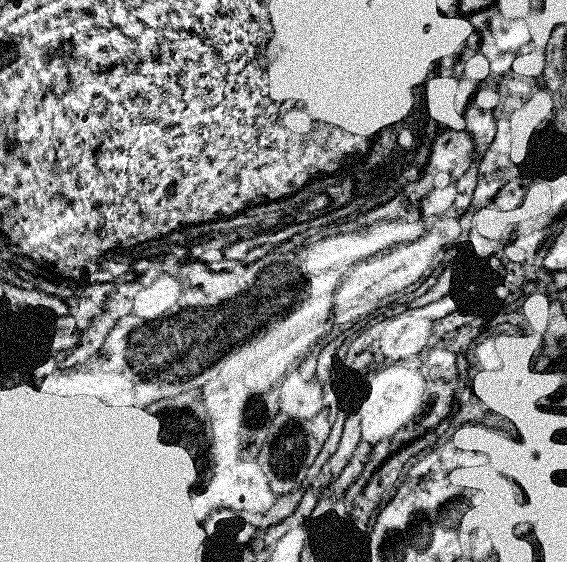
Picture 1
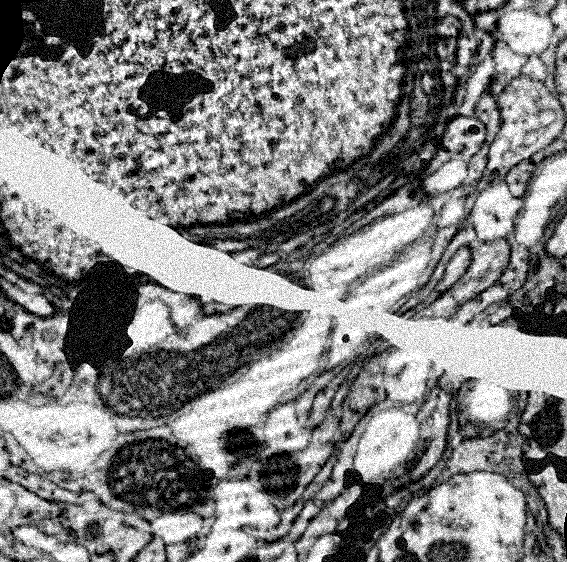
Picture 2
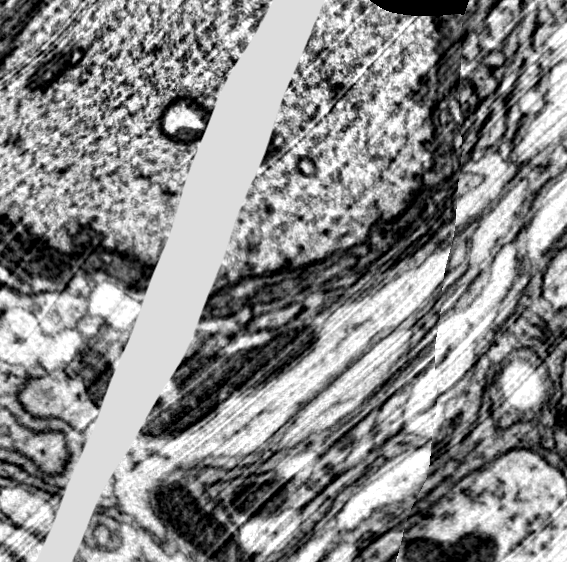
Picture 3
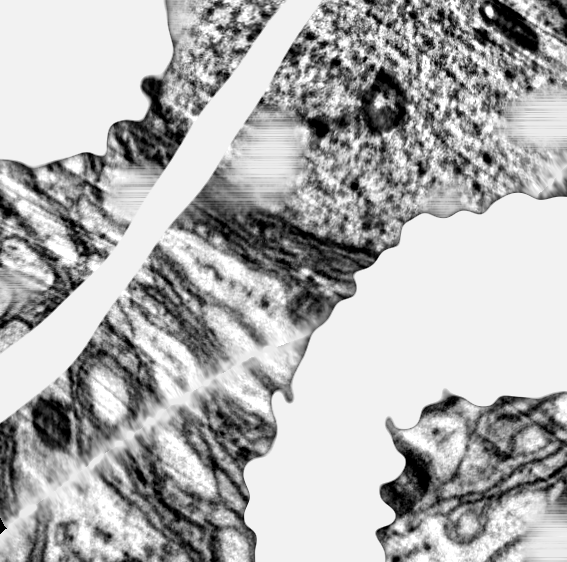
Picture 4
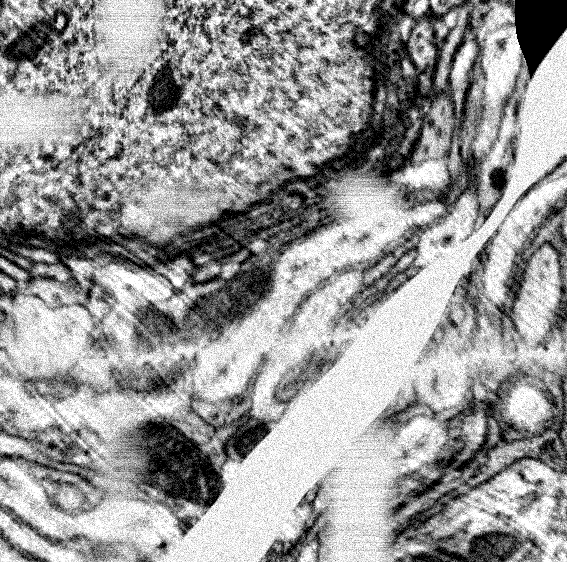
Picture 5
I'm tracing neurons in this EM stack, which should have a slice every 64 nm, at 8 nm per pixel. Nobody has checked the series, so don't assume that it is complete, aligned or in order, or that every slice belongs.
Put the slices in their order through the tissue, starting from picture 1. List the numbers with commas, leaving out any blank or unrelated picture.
1, 2, 5, 4, 3

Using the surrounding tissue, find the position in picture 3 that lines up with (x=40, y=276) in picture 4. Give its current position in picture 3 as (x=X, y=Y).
(x=561, y=280)

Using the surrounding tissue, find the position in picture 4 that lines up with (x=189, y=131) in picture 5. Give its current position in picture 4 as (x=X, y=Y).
(x=361, y=157)

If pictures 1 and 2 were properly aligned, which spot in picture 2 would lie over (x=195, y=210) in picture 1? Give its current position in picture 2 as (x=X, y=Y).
(x=209, y=210)

